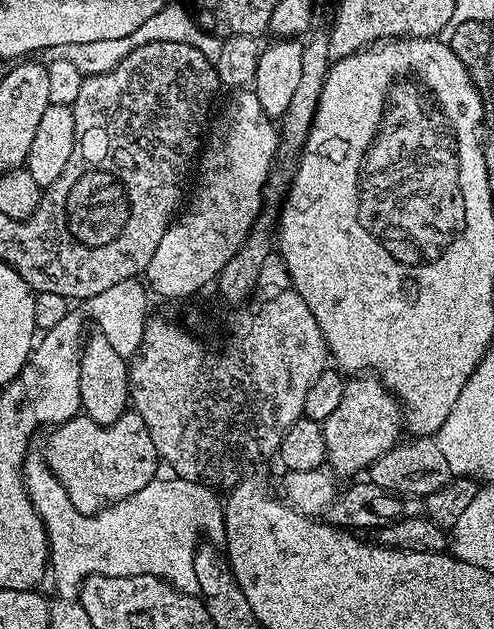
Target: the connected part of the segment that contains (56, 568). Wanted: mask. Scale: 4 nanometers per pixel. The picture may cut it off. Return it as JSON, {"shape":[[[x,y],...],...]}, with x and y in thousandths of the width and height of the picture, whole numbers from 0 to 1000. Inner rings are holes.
{"shape":[[[57,720],[47,730],[47,768],[55,777],[59,795],[77,814],[87,838],[95,843],[99,870],[99,913],[111,917],[111,932],[119,936],[117,949],[144,954],[154,949],[160,930],[184,913],[213,916],[285,916],[308,913],[340,925],[352,938],[370,944],[401,946],[399,909],[393,903],[395,871],[405,866],[409,849],[421,849],[425,860],[449,863],[453,800],[441,792],[437,781],[423,773],[409,773],[360,757],[318,757],[285,782],[269,782],[243,798],[227,798],[211,804],[196,817],[166,817],[148,808],[148,795],[140,795],[140,782],[107,757],[95,742],[95,730],[85,720]]]}

